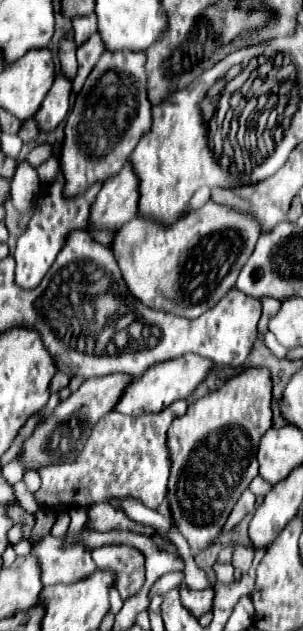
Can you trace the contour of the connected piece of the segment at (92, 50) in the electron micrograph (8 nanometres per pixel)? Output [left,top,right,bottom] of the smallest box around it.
[72,33,104,93]

